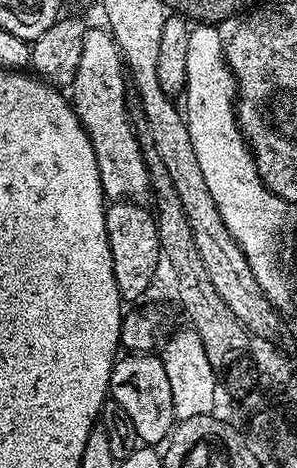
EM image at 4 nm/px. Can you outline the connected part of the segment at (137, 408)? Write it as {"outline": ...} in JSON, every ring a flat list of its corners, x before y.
{"outline":[[127,353,116,358,115,368,111,371,109,395,117,401,117,405,121,405,121,409,125,409,125,413,129,413,140,444,159,445,159,442,162,444,170,436,177,420,168,374,165,373,165,365,158,354]]}

